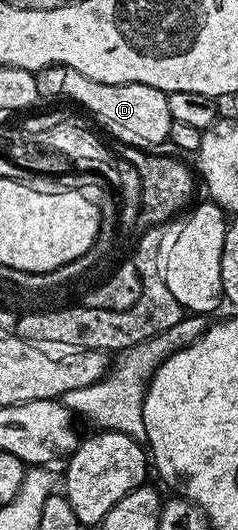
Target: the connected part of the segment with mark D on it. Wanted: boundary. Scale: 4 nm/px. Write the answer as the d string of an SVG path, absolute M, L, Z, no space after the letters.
M54 64L52 68L43 68L36 73L37 95L66 96L77 104L82 104L93 115L93 120L109 136L114 136L117 144L130 144L136 148L157 150L169 139L169 131L173 125L171 110L167 107L167 95L155 86L143 86L139 82L130 84L108 84L95 82L95 78L87 78L87 74L79 74L79 70L65 68L62 64Z

